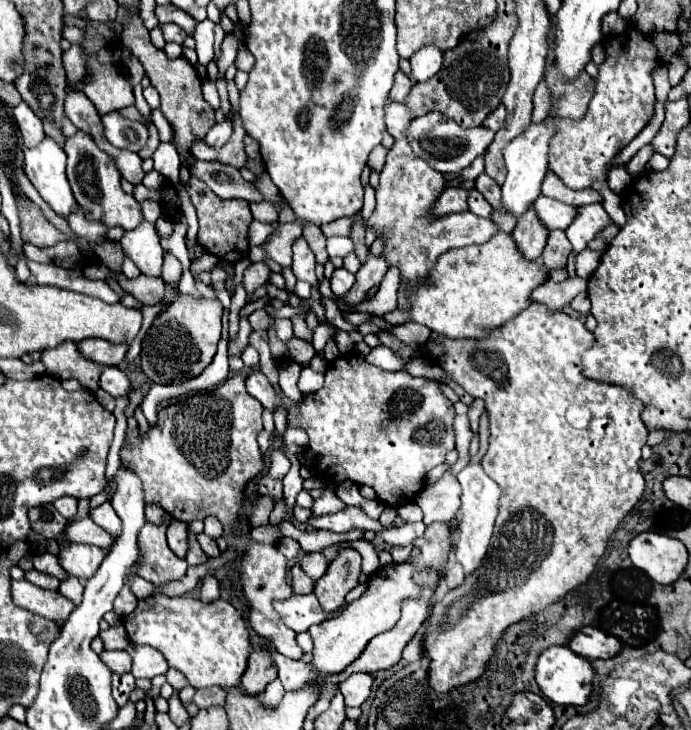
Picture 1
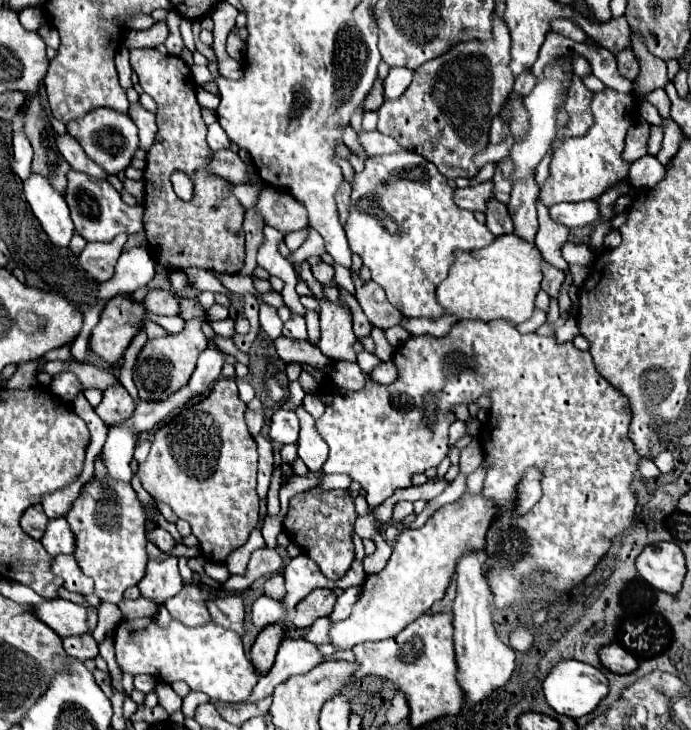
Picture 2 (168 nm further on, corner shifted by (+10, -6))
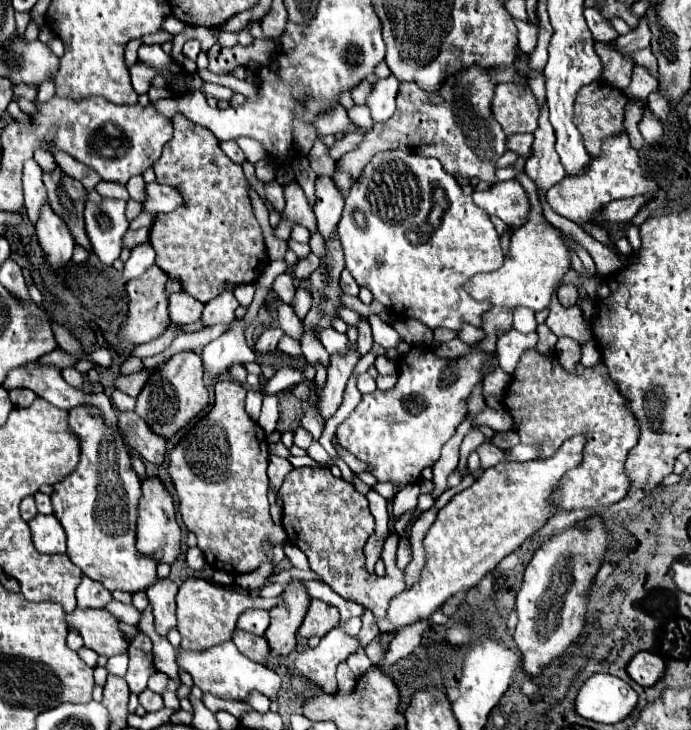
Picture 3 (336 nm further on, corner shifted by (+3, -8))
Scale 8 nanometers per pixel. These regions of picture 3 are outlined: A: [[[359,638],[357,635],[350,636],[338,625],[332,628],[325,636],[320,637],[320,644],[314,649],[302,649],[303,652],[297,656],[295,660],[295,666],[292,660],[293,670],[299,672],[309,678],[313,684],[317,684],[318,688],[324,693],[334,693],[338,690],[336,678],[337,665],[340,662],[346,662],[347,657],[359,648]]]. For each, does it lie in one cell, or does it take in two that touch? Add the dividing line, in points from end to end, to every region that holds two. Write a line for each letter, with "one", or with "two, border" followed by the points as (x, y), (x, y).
A: one

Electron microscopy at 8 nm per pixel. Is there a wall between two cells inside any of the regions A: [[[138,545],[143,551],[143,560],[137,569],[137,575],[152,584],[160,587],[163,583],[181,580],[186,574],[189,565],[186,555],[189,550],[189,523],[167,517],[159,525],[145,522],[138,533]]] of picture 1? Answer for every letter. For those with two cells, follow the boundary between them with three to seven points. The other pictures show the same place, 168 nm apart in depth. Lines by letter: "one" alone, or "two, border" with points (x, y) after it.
A: two, border (173, 519), (165, 530), (166, 543), (177, 555), (185, 558)

